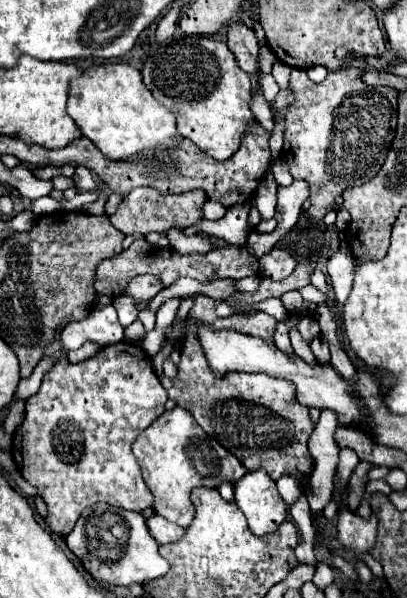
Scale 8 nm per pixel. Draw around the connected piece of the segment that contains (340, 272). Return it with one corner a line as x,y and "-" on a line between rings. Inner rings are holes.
336,251
328,259
328,275
332,279
332,287
336,293
336,301
344,303
348,299
348,293
352,289
354,279
354,261
344,251

